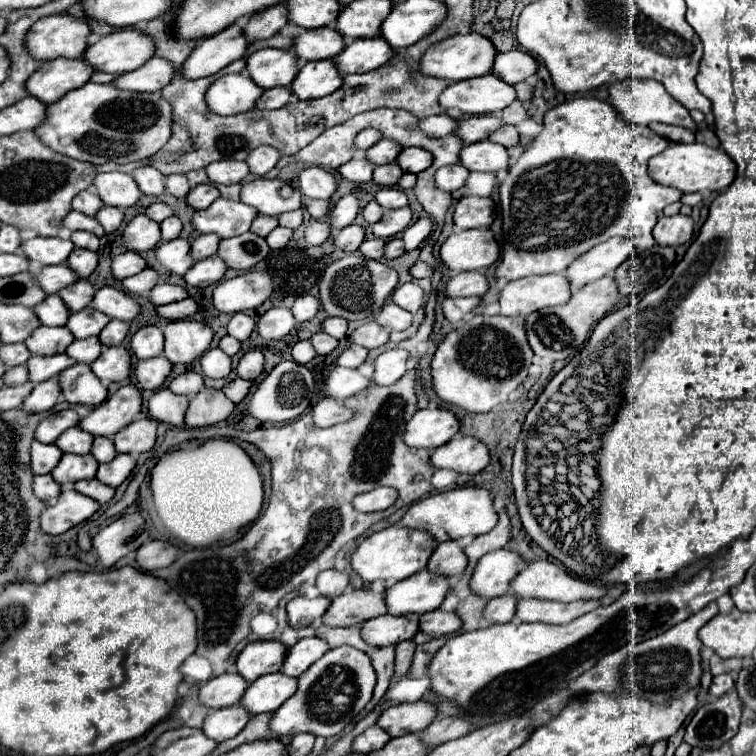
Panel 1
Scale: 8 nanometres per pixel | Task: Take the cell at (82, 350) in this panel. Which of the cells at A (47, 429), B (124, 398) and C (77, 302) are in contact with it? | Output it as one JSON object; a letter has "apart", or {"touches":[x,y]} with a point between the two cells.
{"A":"apart","B":"apart","C":"apart"}

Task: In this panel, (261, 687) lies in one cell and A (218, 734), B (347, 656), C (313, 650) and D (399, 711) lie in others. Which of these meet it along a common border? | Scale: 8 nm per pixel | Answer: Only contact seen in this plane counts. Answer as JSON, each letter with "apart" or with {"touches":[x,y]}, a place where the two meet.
{"A":{"touches":[244,709]},"B":{"touches":[289,697]},"C":{"touches":[288,674]},"D":"apart"}

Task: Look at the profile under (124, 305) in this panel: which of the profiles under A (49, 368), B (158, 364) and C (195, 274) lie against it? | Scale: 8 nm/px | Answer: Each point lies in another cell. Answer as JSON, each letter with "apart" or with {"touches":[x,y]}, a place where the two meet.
{"A":"apart","B":"apart","C":"apart"}

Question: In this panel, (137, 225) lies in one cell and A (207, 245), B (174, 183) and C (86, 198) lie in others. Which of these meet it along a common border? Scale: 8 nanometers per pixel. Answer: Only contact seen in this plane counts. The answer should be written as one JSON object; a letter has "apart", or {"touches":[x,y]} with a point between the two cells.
{"A":"apart","B":"apart","C":"apart"}

